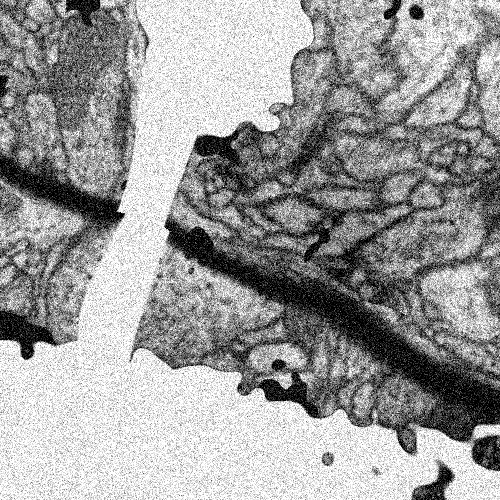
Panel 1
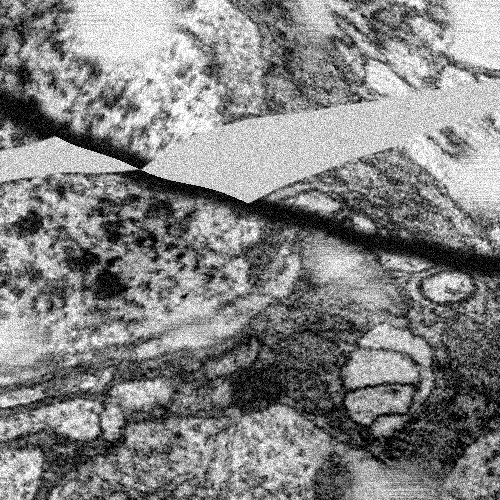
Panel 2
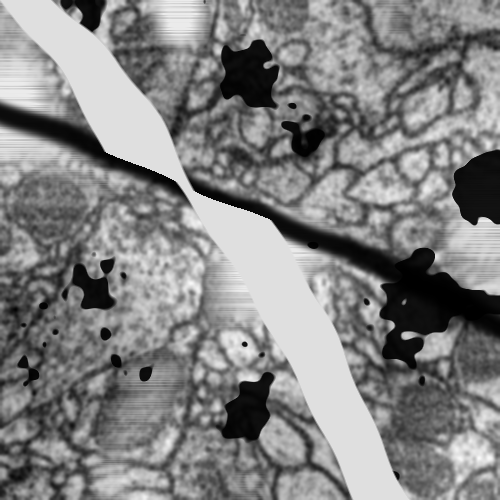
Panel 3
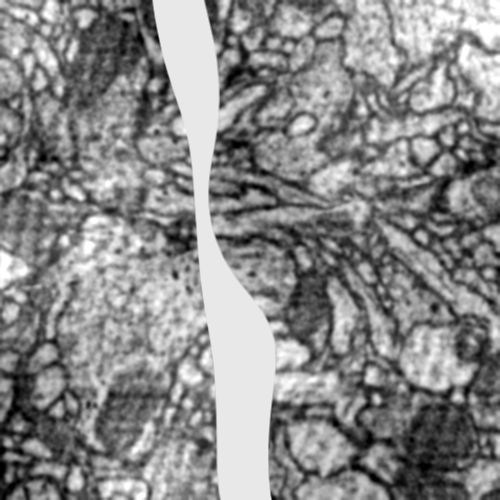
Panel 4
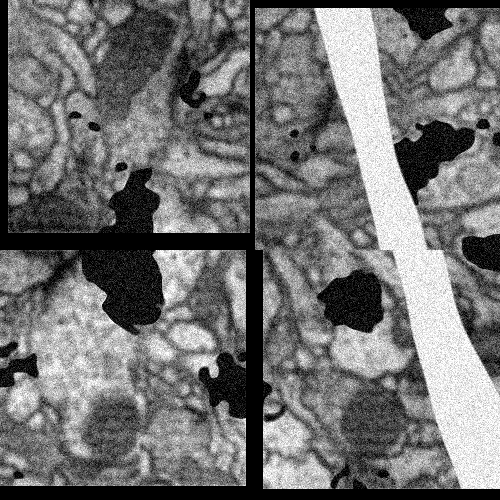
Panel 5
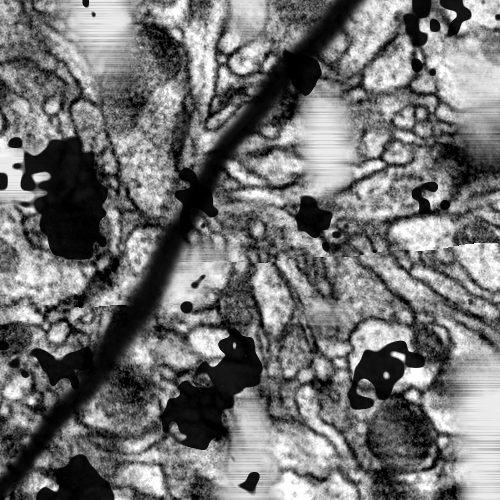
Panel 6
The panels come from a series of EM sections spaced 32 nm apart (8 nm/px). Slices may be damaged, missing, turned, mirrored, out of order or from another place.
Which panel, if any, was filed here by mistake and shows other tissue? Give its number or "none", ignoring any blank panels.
2

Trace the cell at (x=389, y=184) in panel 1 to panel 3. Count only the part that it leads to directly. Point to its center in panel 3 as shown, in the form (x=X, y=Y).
(x=417, y=164)

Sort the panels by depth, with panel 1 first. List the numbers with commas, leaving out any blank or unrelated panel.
1, 6, 5, 4, 3

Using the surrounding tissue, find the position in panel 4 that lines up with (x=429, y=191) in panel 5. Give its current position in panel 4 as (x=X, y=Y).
(x=448, y=203)

